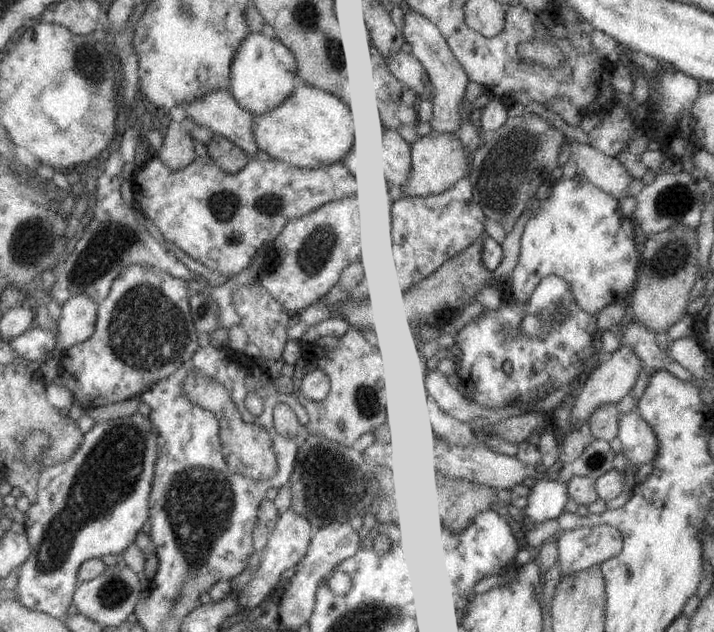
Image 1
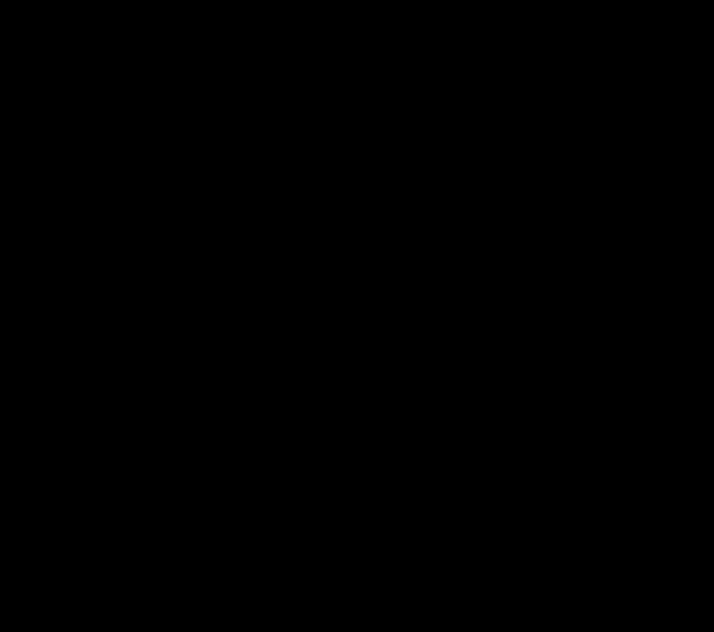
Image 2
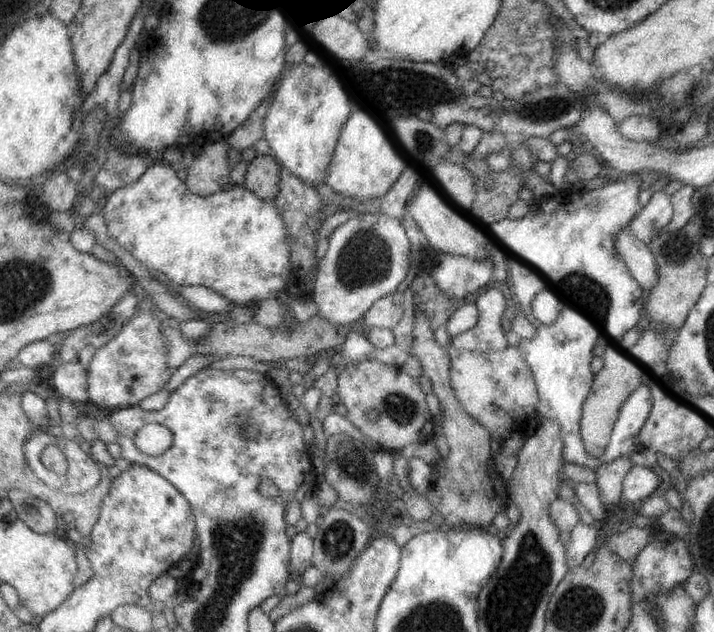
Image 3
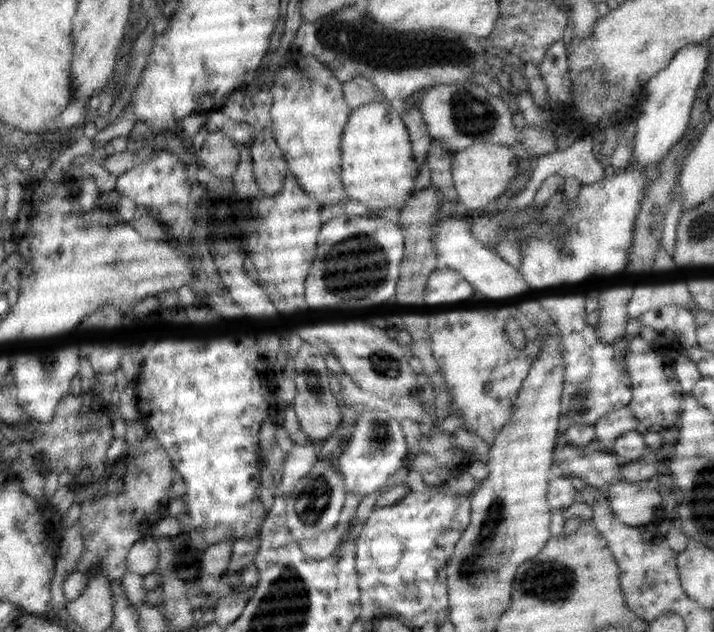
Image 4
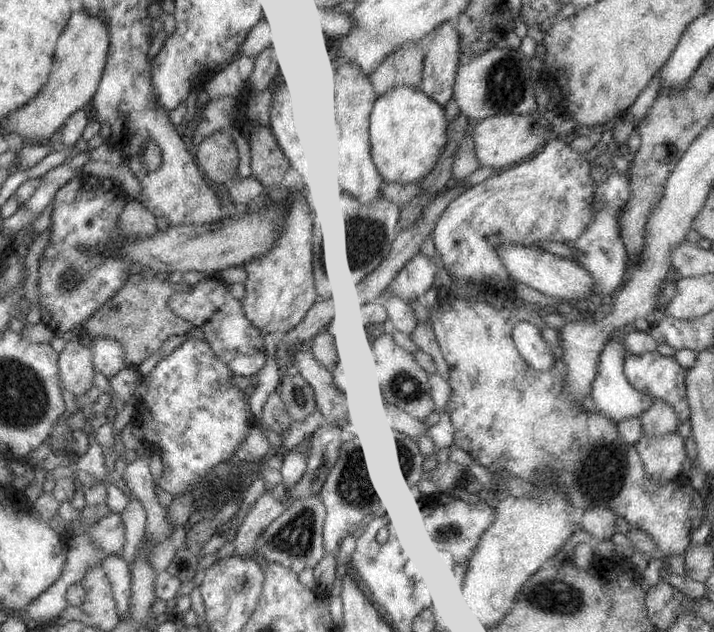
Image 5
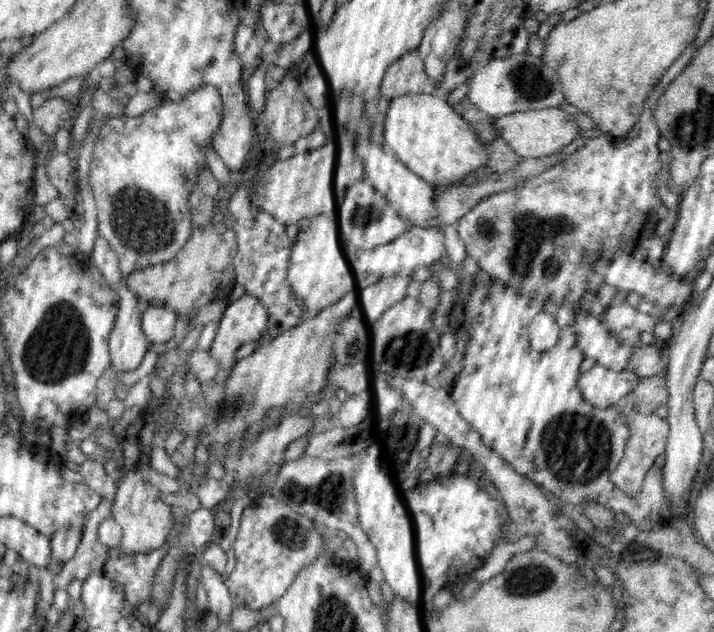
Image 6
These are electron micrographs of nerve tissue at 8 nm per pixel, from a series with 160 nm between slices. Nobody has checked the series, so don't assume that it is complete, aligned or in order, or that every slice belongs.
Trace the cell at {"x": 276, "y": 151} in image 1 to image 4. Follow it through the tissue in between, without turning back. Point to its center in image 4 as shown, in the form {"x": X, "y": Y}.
{"x": 376, "y": 164}

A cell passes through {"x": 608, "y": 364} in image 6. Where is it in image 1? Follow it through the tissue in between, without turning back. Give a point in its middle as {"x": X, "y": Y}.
{"x": 659, "y": 565}

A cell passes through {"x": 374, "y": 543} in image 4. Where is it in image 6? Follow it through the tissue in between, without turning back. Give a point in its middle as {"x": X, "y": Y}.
{"x": 465, "y": 523}

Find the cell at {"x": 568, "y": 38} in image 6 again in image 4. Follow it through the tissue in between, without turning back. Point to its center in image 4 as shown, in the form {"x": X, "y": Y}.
{"x": 635, "y": 41}

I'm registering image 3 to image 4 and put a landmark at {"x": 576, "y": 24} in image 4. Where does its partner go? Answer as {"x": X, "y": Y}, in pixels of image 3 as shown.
{"x": 559, "y": 50}

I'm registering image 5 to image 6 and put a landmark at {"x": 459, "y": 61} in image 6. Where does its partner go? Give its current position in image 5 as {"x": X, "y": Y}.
{"x": 465, "y": 55}

